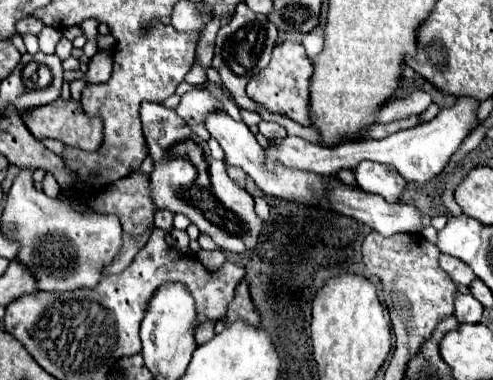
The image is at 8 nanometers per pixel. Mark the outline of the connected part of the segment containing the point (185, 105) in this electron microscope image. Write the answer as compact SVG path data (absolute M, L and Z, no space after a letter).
M198 88L190 94L184 94L178 108L176 108L178 116L182 116L188 126L202 138L208 140L210 132L204 128L204 116L208 116L208 112L226 112L222 102L208 90Z

